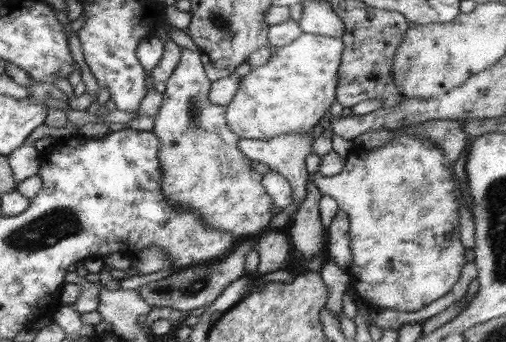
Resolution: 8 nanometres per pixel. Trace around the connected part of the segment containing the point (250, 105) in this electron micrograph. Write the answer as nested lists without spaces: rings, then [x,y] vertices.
[[[300,32],[290,44],[278,47],[262,66],[251,68],[246,76],[239,78],[238,89],[231,102],[225,107],[226,124],[239,138],[247,140],[269,140],[282,134],[310,135],[335,100],[339,80],[339,66],[343,54],[341,37],[315,35]]]

